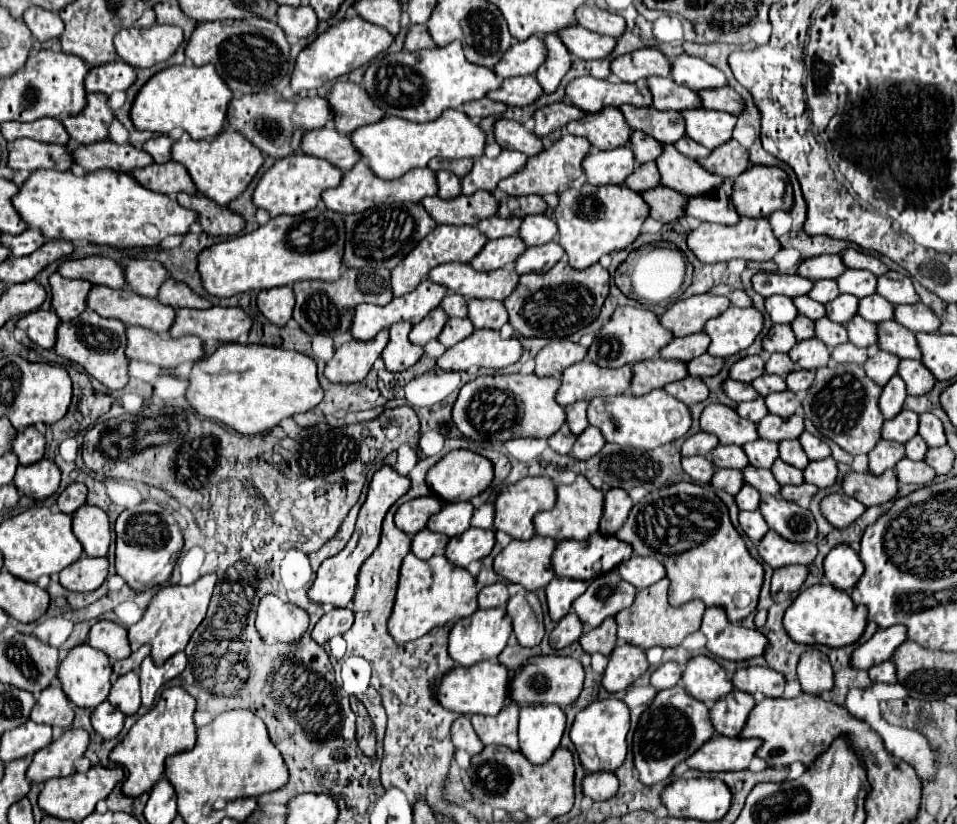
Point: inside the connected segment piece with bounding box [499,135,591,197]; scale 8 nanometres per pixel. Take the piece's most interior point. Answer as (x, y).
(556, 166)

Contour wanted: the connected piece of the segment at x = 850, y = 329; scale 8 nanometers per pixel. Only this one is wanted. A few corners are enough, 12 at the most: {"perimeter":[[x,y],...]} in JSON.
{"perimeter":[[855,315],[847,325],[857,347],[877,343],[875,325]]}

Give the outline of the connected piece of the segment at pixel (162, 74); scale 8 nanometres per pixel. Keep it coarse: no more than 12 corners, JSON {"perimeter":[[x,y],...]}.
{"perimeter":[[211,63],[155,73],[129,115],[137,129],[221,133],[233,93]]}

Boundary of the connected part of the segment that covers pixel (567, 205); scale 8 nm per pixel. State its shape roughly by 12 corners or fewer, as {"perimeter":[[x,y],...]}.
{"perimeter":[[581,185],[555,209],[569,265],[625,249],[649,215],[623,185]]}

